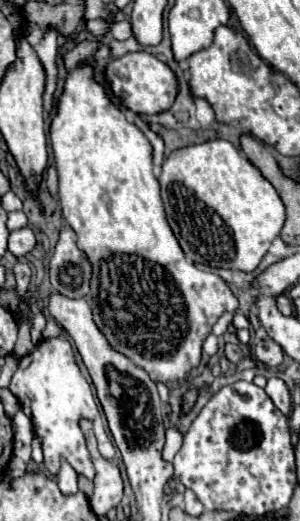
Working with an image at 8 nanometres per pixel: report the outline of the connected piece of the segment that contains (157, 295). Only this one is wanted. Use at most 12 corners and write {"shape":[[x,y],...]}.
{"shape":[[82,65],[50,141],[114,351],[180,383],[238,299],[186,261],[152,145]]}

